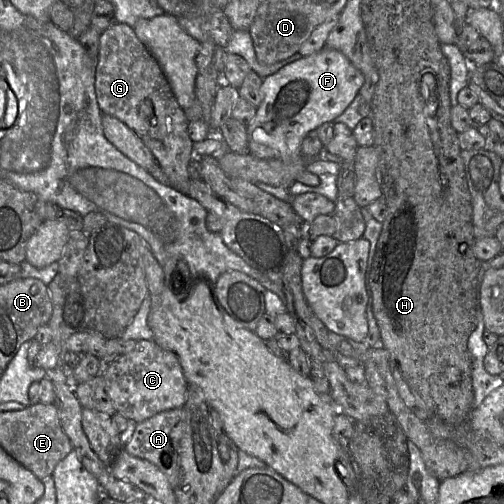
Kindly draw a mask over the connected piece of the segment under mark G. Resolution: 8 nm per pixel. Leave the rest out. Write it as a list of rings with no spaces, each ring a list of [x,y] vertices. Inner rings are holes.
[[[114,23],[101,34],[95,90],[102,113],[117,118],[134,131],[163,168],[170,183],[169,187],[186,194],[191,180],[188,165],[192,159],[194,144],[189,136],[190,122],[159,64],[129,25]],[[145,99],[153,103],[152,118],[141,117],[139,114],[140,104]]]

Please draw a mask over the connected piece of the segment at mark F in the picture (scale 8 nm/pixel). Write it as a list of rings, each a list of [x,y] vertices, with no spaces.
[[[328,47],[303,56],[265,77],[260,88],[261,104],[257,107],[254,119],[247,125],[248,153],[260,159],[280,159],[283,162],[304,158],[301,144],[305,135],[325,122],[334,122],[358,95],[363,83],[362,72],[343,53]]]

